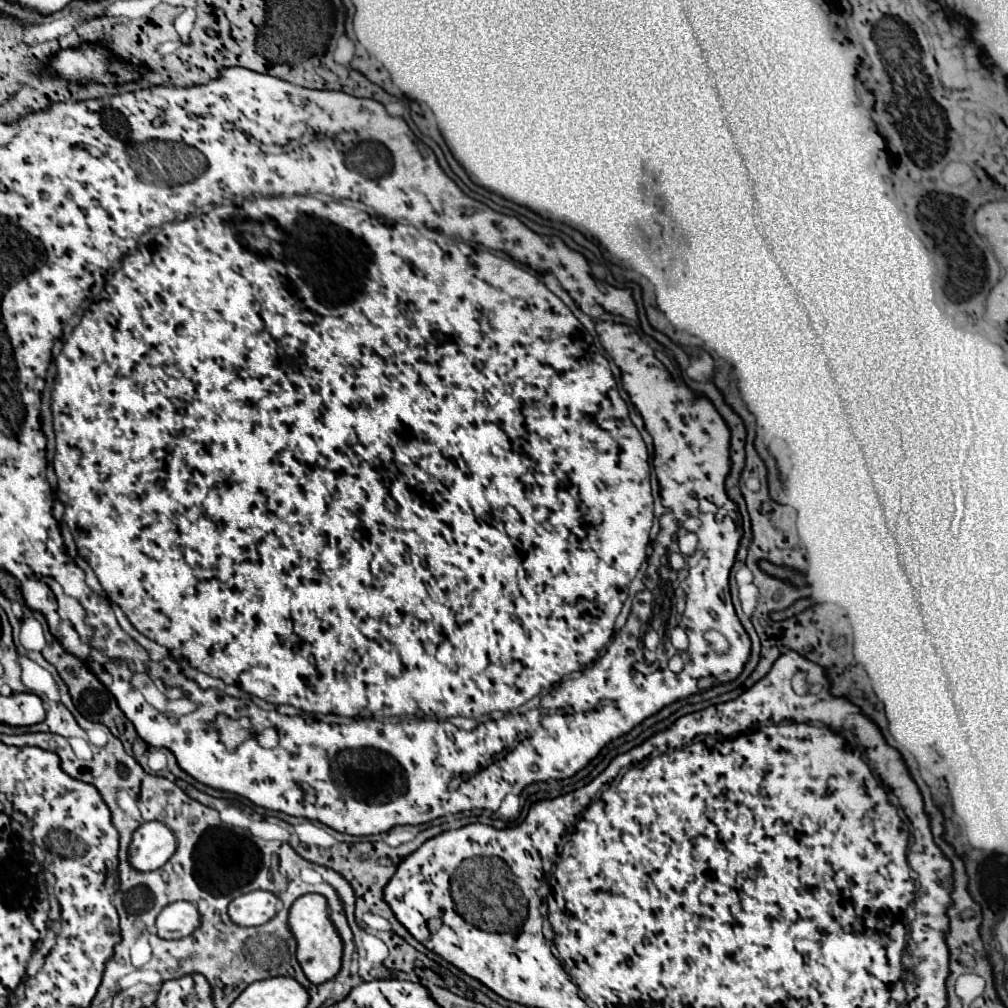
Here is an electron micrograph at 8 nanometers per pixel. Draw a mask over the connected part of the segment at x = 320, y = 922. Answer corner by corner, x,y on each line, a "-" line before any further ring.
310,893
298,897
288,913
288,927
296,939
296,959
302,967
304,975
310,983
318,985
324,981
330,981
340,971
340,959
342,959
342,941
336,933
332,921
328,921
328,905
322,895

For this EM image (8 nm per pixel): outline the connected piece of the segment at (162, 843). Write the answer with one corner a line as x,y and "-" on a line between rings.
142,823
132,837
128,847
128,863
136,871
156,871
160,869
176,851
176,837
172,831
158,823

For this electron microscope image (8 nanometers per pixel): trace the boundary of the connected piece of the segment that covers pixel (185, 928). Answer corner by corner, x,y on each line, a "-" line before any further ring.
176,901
166,905
156,917
156,935
162,939
180,939
192,933
200,925
196,907
188,901

